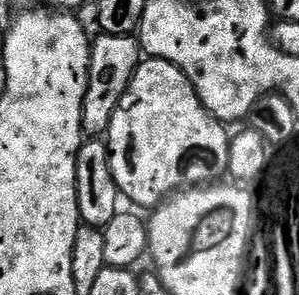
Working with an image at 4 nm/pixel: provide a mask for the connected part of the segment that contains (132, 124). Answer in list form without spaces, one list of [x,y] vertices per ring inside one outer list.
[[[144,58],[129,81],[129,89],[125,89],[125,97],[121,97],[105,136],[111,154],[113,181],[117,181],[120,196],[124,200],[132,199],[136,208],[154,209],[180,189],[222,180],[232,141],[227,131],[228,128],[205,109],[189,77],[185,77],[177,65],[164,59]]]

